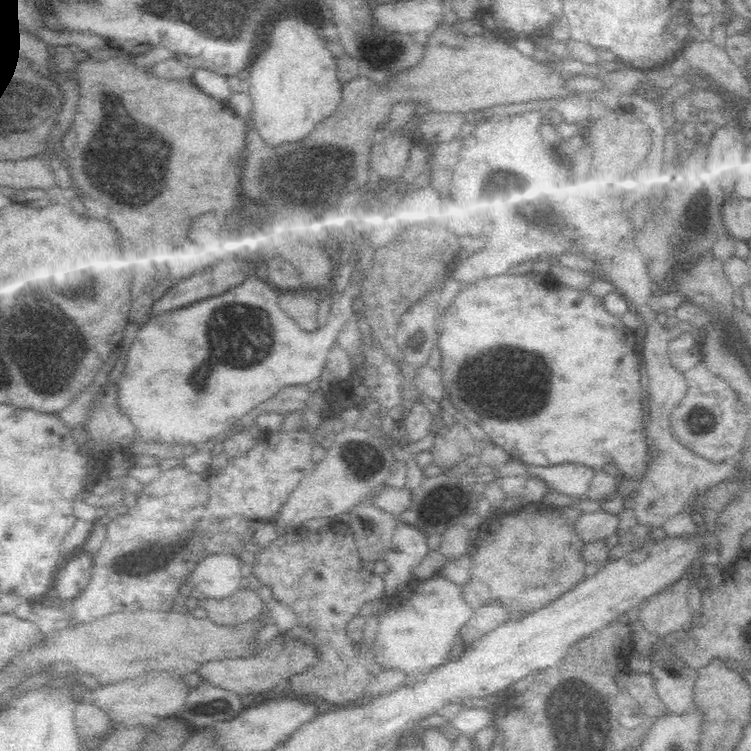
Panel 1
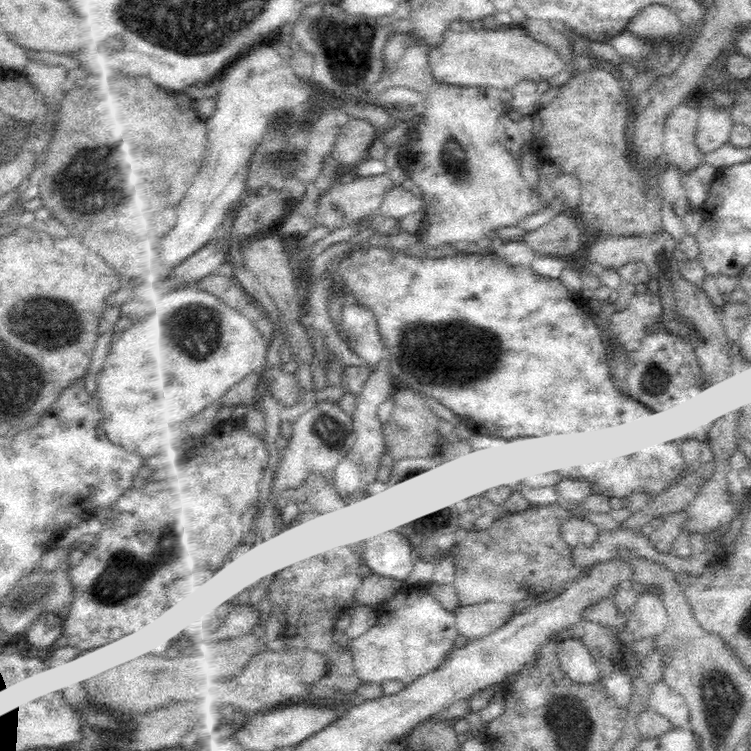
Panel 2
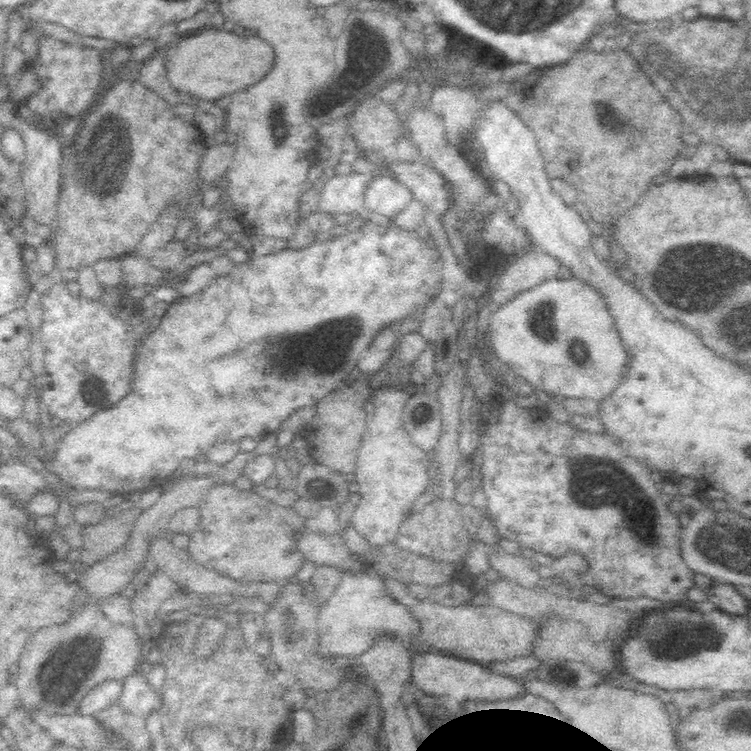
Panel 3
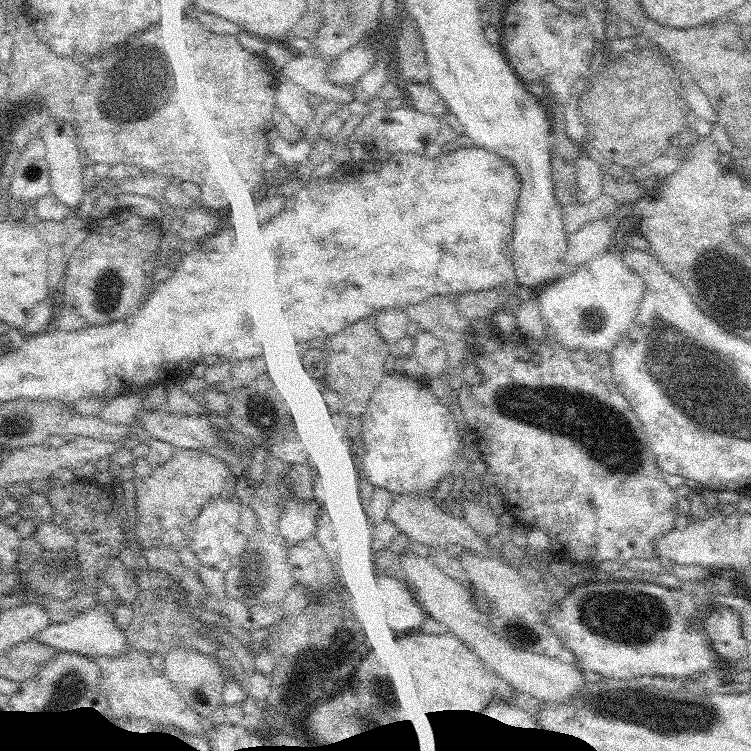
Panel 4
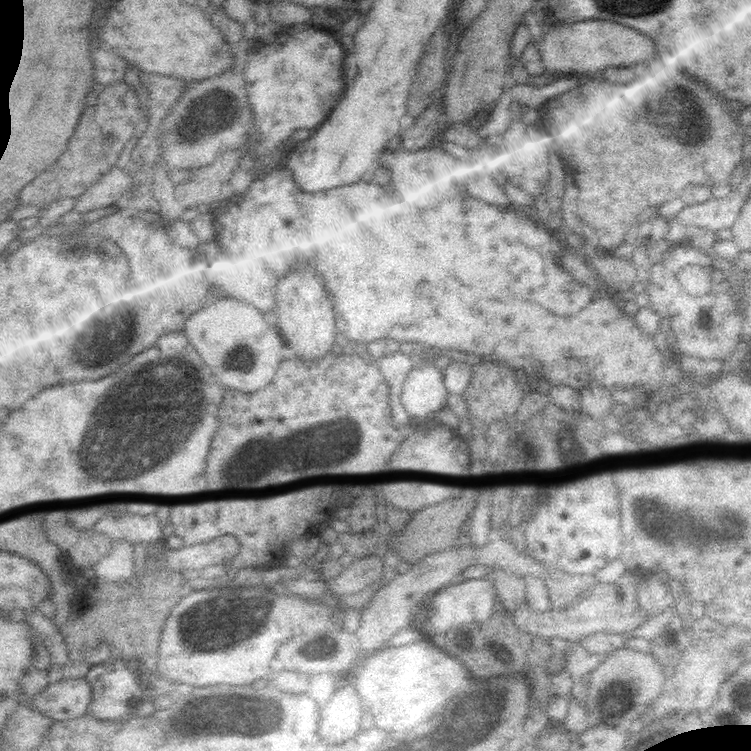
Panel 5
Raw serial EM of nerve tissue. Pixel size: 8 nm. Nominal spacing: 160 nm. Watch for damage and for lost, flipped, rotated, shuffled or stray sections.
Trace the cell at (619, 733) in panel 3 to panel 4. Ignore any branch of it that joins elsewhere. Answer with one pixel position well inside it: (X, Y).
(446, 599)

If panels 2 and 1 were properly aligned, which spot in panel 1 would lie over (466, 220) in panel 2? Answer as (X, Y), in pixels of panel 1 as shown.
(519, 235)

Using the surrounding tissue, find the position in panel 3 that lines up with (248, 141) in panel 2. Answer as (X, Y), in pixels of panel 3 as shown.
(482, 126)

